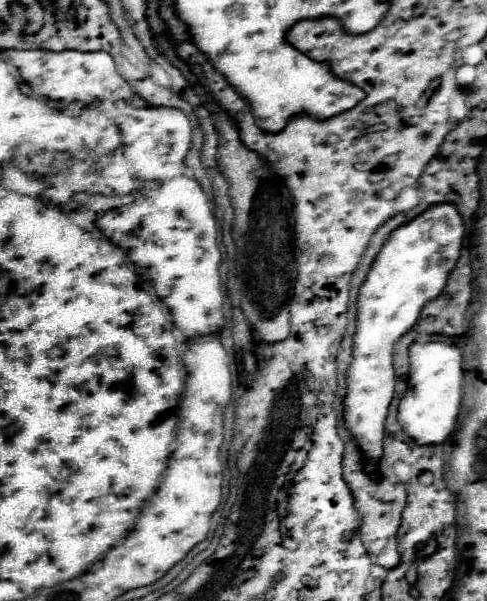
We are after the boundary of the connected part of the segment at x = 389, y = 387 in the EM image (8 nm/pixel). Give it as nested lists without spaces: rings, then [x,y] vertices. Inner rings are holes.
[[[447,203],[433,205],[423,215],[391,233],[359,289],[357,333],[353,361],[347,371],[343,417],[361,451],[365,451],[365,471],[369,473],[375,473],[375,461],[383,453],[383,425],[395,391],[393,345],[415,325],[423,305],[443,291],[447,277],[461,255],[461,239],[463,221],[457,213],[457,207]]]

